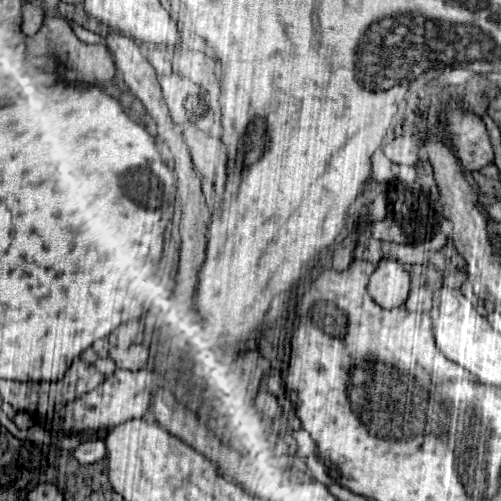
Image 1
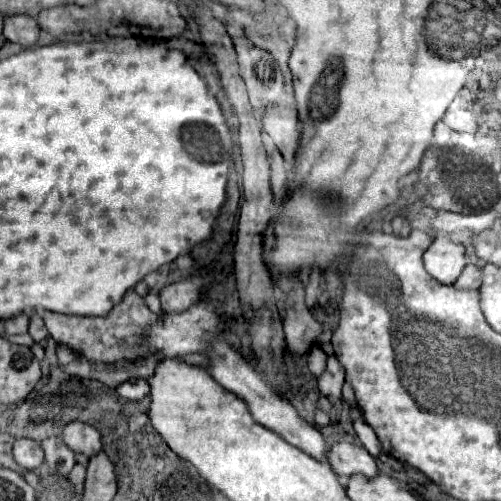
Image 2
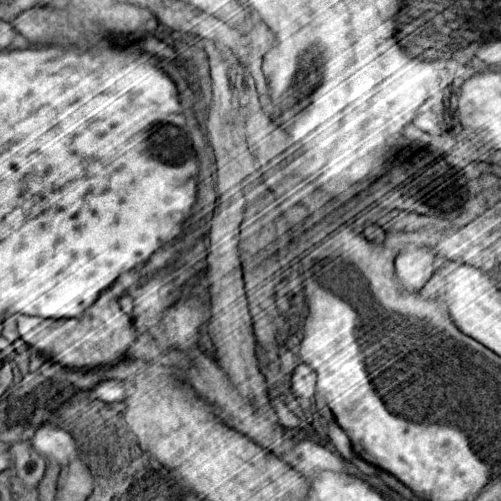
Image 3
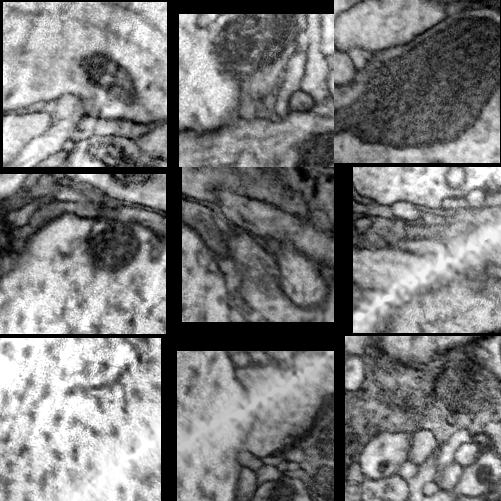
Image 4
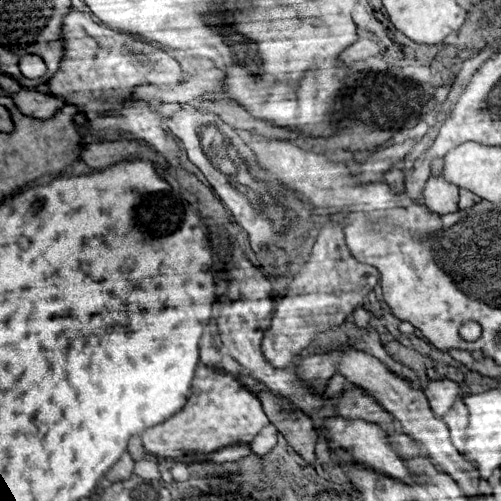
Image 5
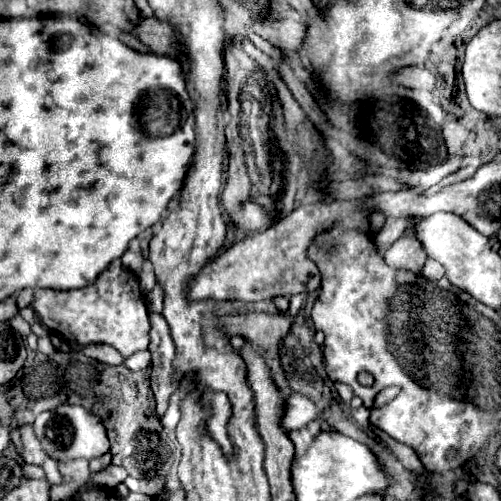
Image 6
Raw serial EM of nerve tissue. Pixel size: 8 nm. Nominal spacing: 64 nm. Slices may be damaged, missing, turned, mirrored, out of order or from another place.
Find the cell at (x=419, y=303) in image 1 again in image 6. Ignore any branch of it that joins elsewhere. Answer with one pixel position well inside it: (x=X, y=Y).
(x=433, y=270)

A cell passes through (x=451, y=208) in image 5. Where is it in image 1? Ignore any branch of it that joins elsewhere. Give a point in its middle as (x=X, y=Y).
(x=390, y=287)

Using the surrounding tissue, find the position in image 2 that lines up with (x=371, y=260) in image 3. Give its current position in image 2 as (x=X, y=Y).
(x=399, y=257)

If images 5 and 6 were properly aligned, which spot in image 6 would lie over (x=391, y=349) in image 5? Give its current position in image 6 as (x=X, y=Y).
(x=289, y=351)

